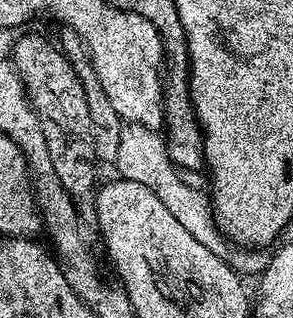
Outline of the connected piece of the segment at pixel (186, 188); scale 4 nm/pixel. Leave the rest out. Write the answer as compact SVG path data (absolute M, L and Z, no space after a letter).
M126 123L121 127L123 129L118 133L117 176L132 183L144 183L144 187L148 187L148 191L154 192L156 199L160 199L160 203L164 203L164 207L168 207L168 211L172 211L173 217L199 243L204 243L204 247L208 247L208 251L212 251L218 257L225 258L227 256L226 252L231 249L231 253L228 254L228 260L230 266L237 273L240 275L247 275L246 273L261 274L266 267L267 254L262 254L265 252L259 251L254 247L232 248L231 242L227 241L222 236L221 231L218 230L218 224L214 221L214 211L210 208L207 194L203 190L201 193L200 190L193 189L188 182L182 181L183 174L172 163L172 159L166 150L163 134L143 125Z

